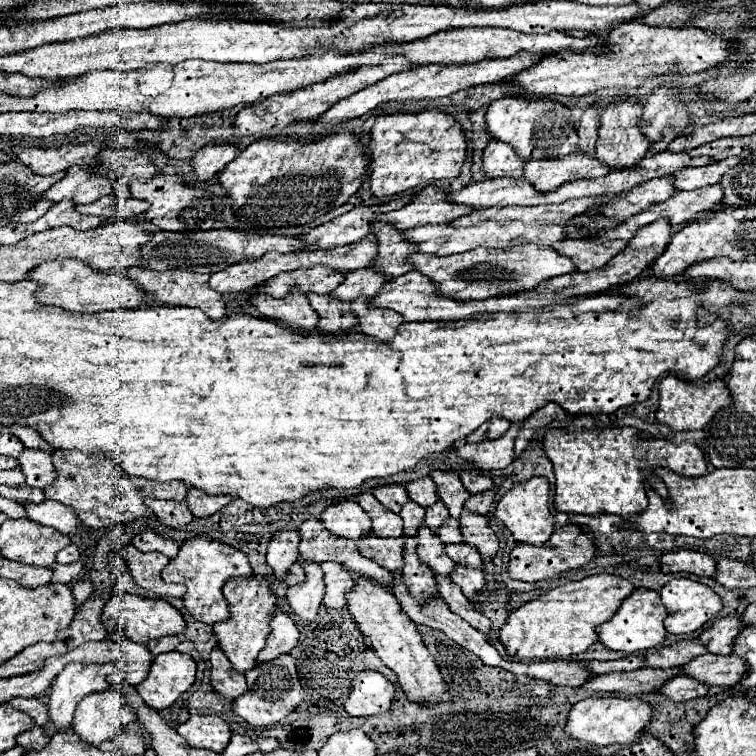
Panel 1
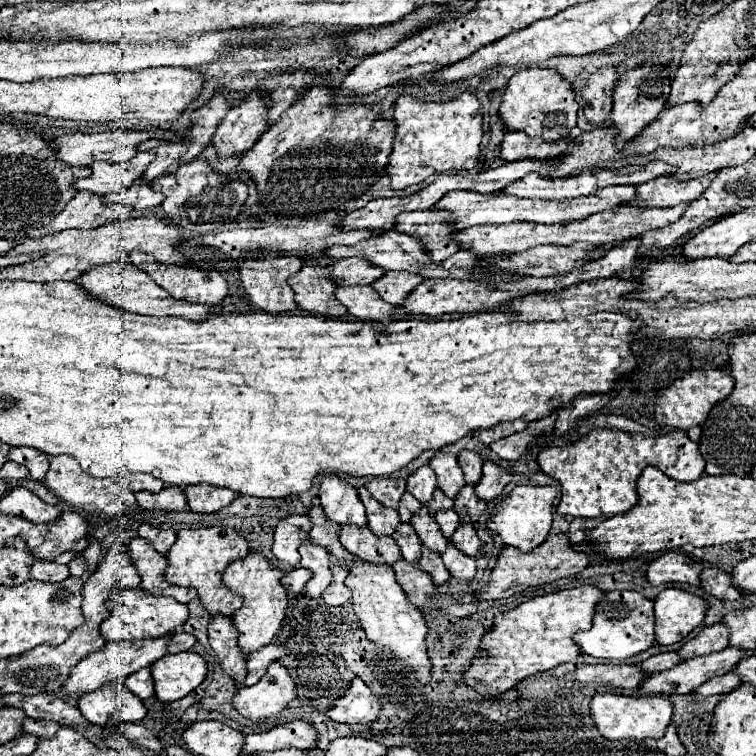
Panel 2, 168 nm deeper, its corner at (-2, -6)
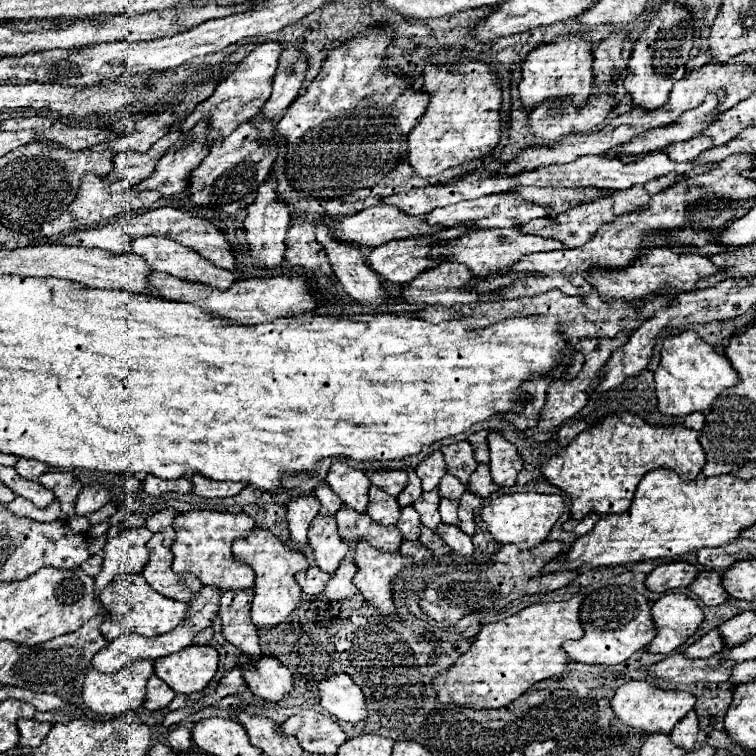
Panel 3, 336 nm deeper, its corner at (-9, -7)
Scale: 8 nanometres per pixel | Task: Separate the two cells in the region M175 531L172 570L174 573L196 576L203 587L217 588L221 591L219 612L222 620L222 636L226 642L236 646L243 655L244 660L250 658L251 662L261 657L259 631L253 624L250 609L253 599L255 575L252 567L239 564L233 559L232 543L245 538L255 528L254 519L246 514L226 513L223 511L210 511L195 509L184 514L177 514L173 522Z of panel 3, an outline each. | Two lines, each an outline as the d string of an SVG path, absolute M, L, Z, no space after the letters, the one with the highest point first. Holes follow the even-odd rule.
M195 509L184 514L177 514L173 522L175 531L174 544L171 547L173 553L172 570L174 573L196 576L203 587L217 588L217 591L251 591L255 585L255 575L252 567L239 564L233 559L232 543L235 540L245 538L255 528L254 519L246 514L226 513L223 511L210 511Z
M252 590L221 592L217 612L222 620L222 636L226 642L240 650L244 660L250 658L250 663L258 661L262 655L260 632L257 631L250 616L252 599Z

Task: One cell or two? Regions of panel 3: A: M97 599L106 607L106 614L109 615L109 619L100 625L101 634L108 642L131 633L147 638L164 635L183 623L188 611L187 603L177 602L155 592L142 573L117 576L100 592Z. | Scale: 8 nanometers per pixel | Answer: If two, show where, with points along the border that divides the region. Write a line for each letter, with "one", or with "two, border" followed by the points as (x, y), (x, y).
A: one

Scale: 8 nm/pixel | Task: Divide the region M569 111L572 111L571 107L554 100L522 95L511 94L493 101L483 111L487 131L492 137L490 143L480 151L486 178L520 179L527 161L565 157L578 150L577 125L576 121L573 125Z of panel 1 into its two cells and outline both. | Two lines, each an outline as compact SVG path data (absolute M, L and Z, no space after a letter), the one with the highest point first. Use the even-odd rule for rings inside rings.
M522 95L505 96L493 101L483 113L487 121L487 131L492 140L512 145L523 162L531 160L565 157L578 150L576 121L571 121L571 107L554 100L527 98Z
M491 140L480 153L483 164L482 170L486 178L522 178L526 162L523 162L521 157L517 156L512 145Z

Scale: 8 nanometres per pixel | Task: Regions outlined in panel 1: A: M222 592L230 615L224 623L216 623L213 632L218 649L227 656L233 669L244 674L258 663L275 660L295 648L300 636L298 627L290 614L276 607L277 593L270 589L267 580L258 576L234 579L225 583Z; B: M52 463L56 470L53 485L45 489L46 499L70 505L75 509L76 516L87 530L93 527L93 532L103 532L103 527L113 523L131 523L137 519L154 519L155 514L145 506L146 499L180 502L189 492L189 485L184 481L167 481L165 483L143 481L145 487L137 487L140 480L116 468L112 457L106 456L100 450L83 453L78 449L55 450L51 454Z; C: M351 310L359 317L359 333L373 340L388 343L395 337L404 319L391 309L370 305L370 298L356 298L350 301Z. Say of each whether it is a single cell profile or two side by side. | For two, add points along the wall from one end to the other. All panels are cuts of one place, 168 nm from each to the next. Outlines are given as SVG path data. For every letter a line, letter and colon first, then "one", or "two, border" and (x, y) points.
A: two, border (276, 607), (268, 616), (269, 632), (263, 648), (258, 653), (258, 662)
B: one
C: one

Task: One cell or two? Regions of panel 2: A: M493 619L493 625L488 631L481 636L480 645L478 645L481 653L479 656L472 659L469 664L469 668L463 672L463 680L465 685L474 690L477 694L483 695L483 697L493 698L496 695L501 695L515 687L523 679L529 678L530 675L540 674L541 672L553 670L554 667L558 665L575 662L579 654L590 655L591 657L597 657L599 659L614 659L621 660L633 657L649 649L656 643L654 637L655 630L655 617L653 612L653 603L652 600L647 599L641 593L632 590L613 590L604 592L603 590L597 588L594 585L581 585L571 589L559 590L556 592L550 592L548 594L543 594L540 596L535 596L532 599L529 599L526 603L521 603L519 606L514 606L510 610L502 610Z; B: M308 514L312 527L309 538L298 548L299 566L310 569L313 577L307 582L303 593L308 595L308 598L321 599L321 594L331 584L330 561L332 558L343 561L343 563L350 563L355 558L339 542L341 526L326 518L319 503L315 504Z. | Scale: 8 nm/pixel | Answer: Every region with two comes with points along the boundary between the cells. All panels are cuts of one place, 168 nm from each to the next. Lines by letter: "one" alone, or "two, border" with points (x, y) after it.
A: two, border (604, 592), (596, 603), (589, 628), (577, 631), (571, 637), (580, 653)
B: two, border (309, 538), (320, 544), (332, 557)

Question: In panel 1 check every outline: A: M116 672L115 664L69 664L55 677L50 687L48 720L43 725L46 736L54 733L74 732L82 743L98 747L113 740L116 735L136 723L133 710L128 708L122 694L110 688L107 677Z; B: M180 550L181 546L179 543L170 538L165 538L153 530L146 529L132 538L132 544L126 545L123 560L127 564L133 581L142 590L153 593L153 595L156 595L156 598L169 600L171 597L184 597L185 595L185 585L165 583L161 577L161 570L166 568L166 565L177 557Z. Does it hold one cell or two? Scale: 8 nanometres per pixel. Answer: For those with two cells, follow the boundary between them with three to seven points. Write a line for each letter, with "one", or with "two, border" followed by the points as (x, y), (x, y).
A: two, border (109, 687), (87, 694), (76, 705), (71, 730)
B: two, border (132, 545), (143, 552), (162, 552), (171, 559)

